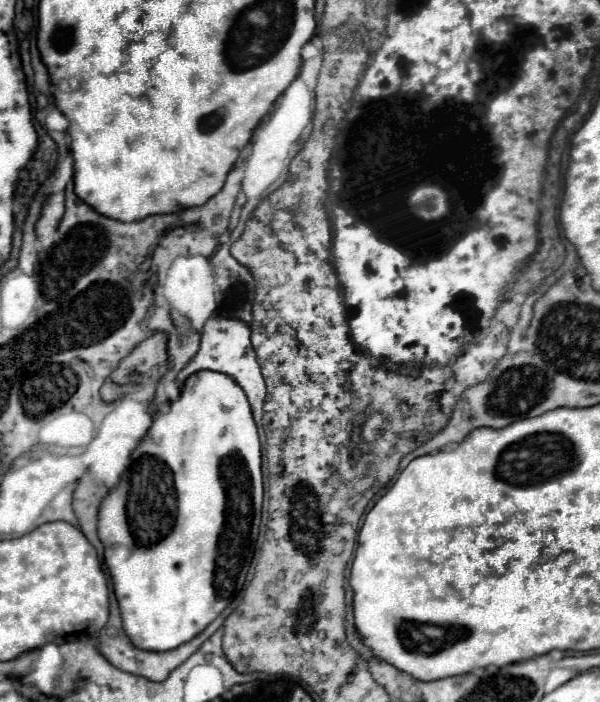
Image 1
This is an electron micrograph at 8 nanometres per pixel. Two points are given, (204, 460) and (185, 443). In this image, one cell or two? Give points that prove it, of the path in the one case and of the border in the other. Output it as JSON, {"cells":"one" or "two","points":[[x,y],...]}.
{"cells":"one","points":[[195,451]]}

